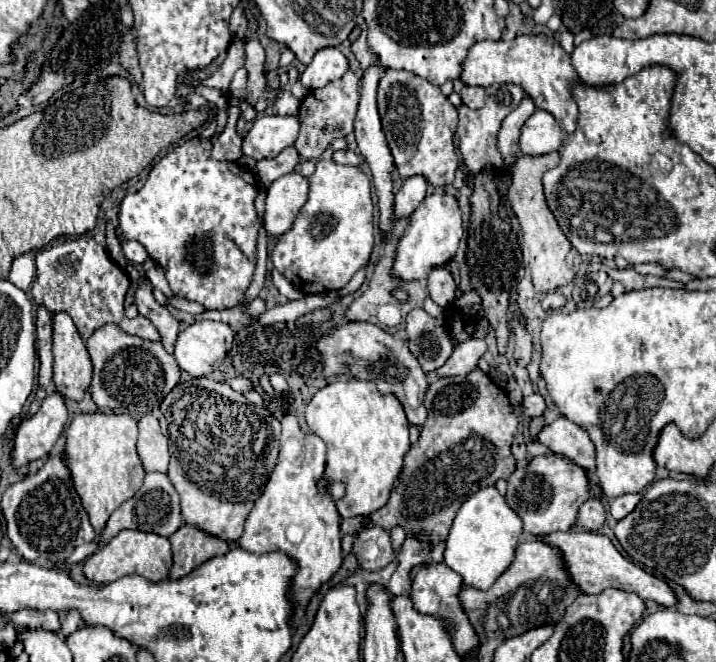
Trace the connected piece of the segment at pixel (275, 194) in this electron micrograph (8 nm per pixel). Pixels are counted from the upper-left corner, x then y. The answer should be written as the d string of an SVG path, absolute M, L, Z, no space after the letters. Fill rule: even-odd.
M293 171L277 181L267 189L267 205L265 205L265 229L271 237L283 235L291 225L295 215L307 201L309 193L309 179L301 173Z

